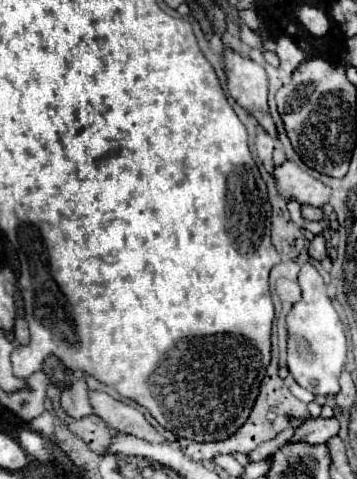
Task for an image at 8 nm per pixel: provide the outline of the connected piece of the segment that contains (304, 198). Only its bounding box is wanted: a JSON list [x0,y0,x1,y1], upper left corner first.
[275,161,329,207]

